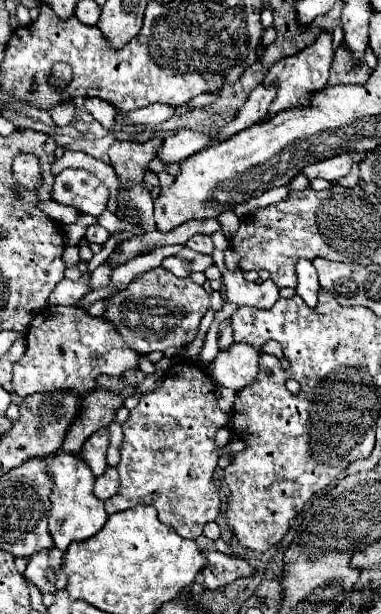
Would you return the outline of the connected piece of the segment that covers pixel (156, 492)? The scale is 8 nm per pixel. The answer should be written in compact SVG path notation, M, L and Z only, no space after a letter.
M179 360L179 362L175 362L175 364L171 366L171 370L165 374L163 382L161 382L155 390L151 390L151 392L147 392L147 394L141 394L137 408L131 410L131 412L129 412L129 418L123 422L125 440L123 440L123 446L121 446L121 462L117 464L117 472L119 472L121 484L119 484L117 494L111 496L109 500L105 500L105 510L107 510L107 514L115 514L115 512L119 512L119 510L127 510L127 508L133 508L133 506L139 506L139 504L151 504L151 506L155 506L159 518L161 518L165 524L173 526L179 536L191 538L191 540L197 538L197 536L203 532L205 522L215 520L217 514L219 514L219 504L221 504L221 502L219 502L219 492L217 492L217 488L213 488L213 482L211 482L211 480L213 480L213 472L215 472L217 460L219 460L219 454L217 454L217 450L215 450L213 440L215 440L215 432L217 432L219 428L223 428L223 426L227 426L227 414L217 406L215 384L213 384L213 380L209 378L209 374L207 374L197 362L193 362L193 360Z

